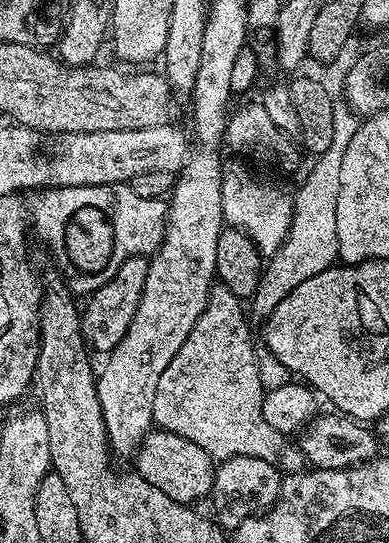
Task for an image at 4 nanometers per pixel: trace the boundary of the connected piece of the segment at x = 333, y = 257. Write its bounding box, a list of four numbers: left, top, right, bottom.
[252,100,360,319]

